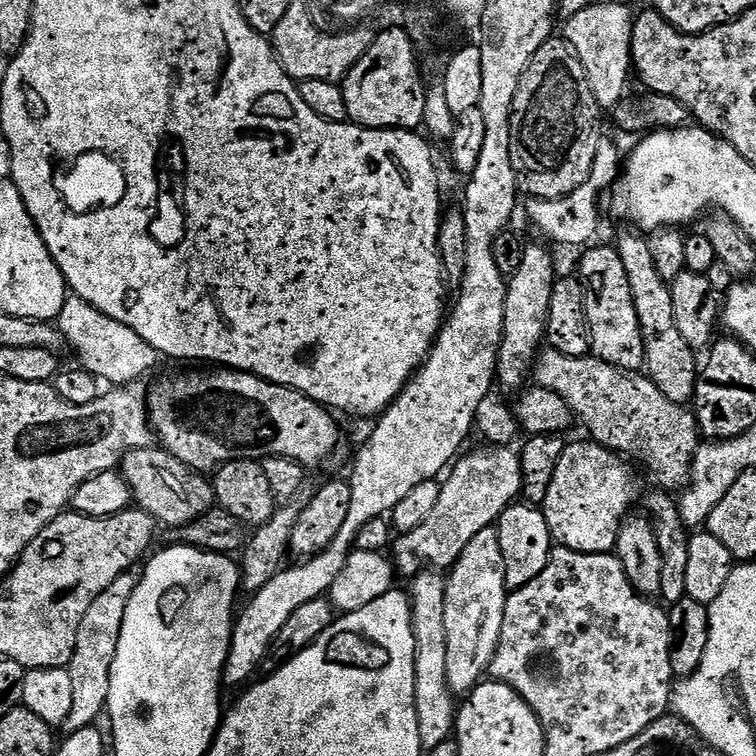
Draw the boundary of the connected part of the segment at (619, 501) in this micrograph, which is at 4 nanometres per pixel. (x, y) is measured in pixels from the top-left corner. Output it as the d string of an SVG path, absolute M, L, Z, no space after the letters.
M583 439L577 444L565 443L542 511L553 541L559 547L575 552L611 553L616 546L621 522L633 511L636 476L623 455L591 439Z

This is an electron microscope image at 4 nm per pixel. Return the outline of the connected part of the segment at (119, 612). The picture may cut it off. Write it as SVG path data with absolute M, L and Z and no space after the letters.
M135 571L122 573L98 598L94 598L90 610L86 610L86 618L82 618L82 626L78 626L78 642L74 646L74 658L68 663L67 670L74 682L74 702L71 703L69 717L62 723L65 733L77 732L83 728L93 727L96 719L105 715L110 694L111 666L118 652L119 635L122 634L122 620L126 606L129 605L130 594L134 594L136 581Z

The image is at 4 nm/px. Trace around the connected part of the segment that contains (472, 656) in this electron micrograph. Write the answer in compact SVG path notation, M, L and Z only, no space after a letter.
M495 527L481 530L480 533L474 534L474 539L468 543L466 550L462 550L462 554L458 558L458 562L453 564L447 573L446 579L446 640L448 642L448 681L452 683L452 691L456 694L467 694L485 679L486 673L491 669L492 659L498 650L498 642L502 634L502 622L504 621L504 607L508 601L509 593L506 591L506 574L504 573L504 563L502 562L502 546L500 539L496 533Z

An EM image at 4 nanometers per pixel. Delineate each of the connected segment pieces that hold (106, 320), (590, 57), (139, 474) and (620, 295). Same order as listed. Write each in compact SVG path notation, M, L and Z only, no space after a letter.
M69 295L68 300L62 306L58 317L58 327L60 335L72 346L73 350L80 355L79 363L87 372L93 372L101 381L112 386L128 386L139 376L144 376L147 372L152 372L156 368L156 363L162 360L160 353L150 346L130 326L122 326L122 322L114 322L102 310L90 306L82 298Z
M598 2L586 10L578 10L578 14L567 17L563 21L563 39L576 51L582 62L582 70L586 70L586 78L590 82L590 90L594 90L594 98L601 109L611 110L619 106L625 99L628 88L628 75L633 75L632 67L632 21L634 12L624 4L604 4Z
M163 447L130 450L120 461L118 470L130 486L135 507L150 514L161 525L169 524L173 530L187 528L194 518L206 514L214 506L216 490L213 481L207 475L193 472Z
M596 247L585 251L589 252L581 258L578 271L592 337L591 355L627 372L640 372L644 368L646 346L642 342L642 326L638 326L638 310L634 310L634 294L630 294L630 282L626 279L622 258L618 258L615 247Z

